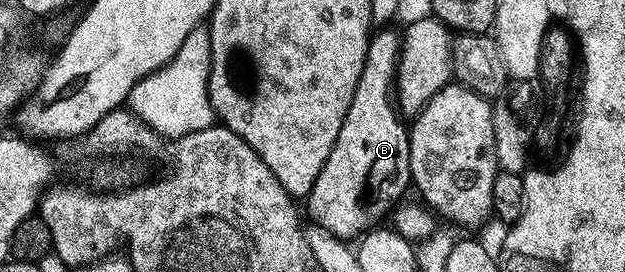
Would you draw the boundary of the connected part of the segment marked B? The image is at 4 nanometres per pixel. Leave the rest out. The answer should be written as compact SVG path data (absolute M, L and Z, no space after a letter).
M383 25L367 40L367 56L361 69L361 77L357 81L357 89L353 89L353 101L349 105L349 113L345 113L345 121L341 125L341 133L337 133L337 141L321 169L317 173L317 181L313 189L305 197L307 211L311 214L310 222L314 226L328 231L333 237L344 241L354 240L372 230L383 214L390 212L393 205L404 198L407 187L412 186L411 166L409 165L408 124L401 118L396 104L393 102L395 91L395 66L399 64L399 44L401 35L393 26Z

